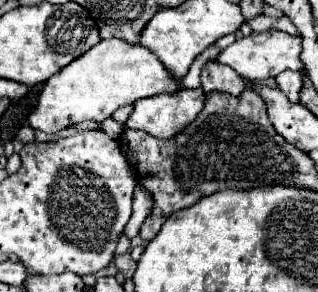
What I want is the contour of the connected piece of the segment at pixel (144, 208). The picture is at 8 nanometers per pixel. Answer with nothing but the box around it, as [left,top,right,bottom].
[124,188,152,238]

